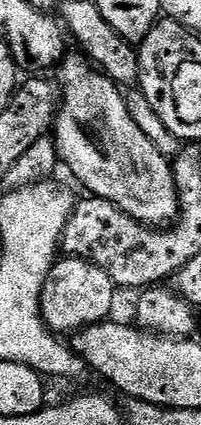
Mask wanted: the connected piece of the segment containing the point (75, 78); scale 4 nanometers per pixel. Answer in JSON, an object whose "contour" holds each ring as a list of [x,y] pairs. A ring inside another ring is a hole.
{"contour":[[[77,54],[62,57],[55,74],[60,98],[55,123],[60,165],[66,166],[92,197],[115,204],[145,226],[168,227],[178,217],[179,207],[173,167],[166,151],[147,140],[143,128],[135,124],[122,87],[89,58]]]}

